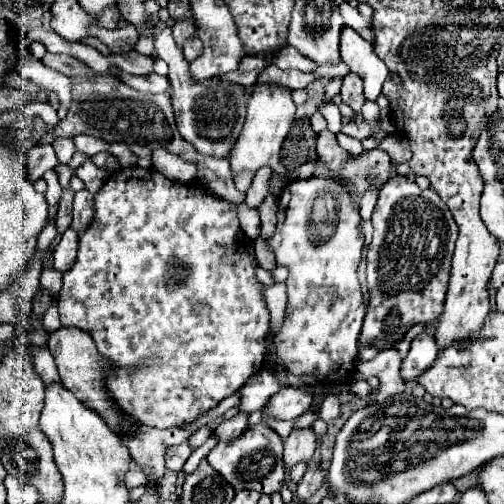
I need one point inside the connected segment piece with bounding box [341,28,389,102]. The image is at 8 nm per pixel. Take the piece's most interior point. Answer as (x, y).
(358, 54)

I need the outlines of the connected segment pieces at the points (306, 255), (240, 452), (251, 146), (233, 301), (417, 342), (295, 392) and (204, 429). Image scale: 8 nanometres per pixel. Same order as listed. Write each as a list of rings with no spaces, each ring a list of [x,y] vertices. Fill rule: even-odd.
[[[325,174],[289,182],[279,196],[277,212],[279,226],[275,236],[267,240],[267,244],[273,252],[277,252],[277,264],[289,268],[287,316],[281,332],[273,340],[277,356],[285,362],[285,368],[295,376],[309,374],[319,380],[343,380],[355,370],[359,332],[365,316],[361,282],[357,278],[357,268],[365,246],[359,210],[353,204],[353,198],[347,192],[347,188],[333,176]]]
[[[265,422],[257,426],[249,426],[245,434],[241,434],[235,440],[229,442],[219,442],[207,456],[209,464],[235,488],[235,490],[253,490],[263,492],[263,494],[273,494],[277,492],[283,482],[285,482],[285,466],[281,462],[283,458],[283,442],[277,436],[273,428],[269,428]]]
[[[255,84],[251,88],[251,98],[247,104],[247,120],[243,132],[229,154],[231,172],[251,170],[257,172],[261,166],[269,166],[279,178],[289,178],[289,172],[279,162],[279,150],[283,144],[283,134],[289,132],[295,116],[295,104],[291,100],[291,90],[279,84]]]
[[[139,166],[121,168],[119,172],[113,172],[113,176],[109,176],[105,180],[103,188],[95,194],[93,202],[95,202],[93,220],[87,226],[87,230],[79,236],[77,260],[75,260],[73,268],[63,274],[63,288],[59,290],[59,296],[57,296],[61,324],[67,328],[79,328],[79,330],[85,330],[87,334],[91,334],[99,352],[107,360],[119,364],[119,370],[113,370],[109,374],[109,392],[113,398],[117,398],[117,404],[129,416],[133,414],[135,420],[139,420],[141,424],[151,426],[151,428],[161,428],[161,430],[187,428],[199,416],[203,416],[211,408],[215,408],[223,398],[241,390],[245,386],[245,382],[263,368],[263,360],[265,360],[265,342],[267,342],[267,334],[269,334],[269,310],[265,304],[263,286],[255,278],[257,260],[249,254],[245,238],[241,238],[243,230],[241,230],[241,224],[237,218],[237,210],[233,210],[227,202],[223,202],[215,194],[211,194],[201,182],[181,184],[181,182],[165,178],[155,168],[145,170]],[[143,360],[145,362],[149,360],[149,366],[145,366],[143,370],[135,370],[135,366]]]
[[[431,332],[417,334],[411,342],[411,350],[405,362],[401,364],[401,376],[405,380],[415,380],[421,372],[425,372],[435,362],[437,354],[439,354],[439,346],[433,334]]]
[[[285,386],[281,388],[279,394],[275,394],[269,400],[269,404],[261,412],[263,412],[263,420],[267,420],[269,416],[277,420],[293,420],[305,414],[307,410],[311,410],[311,406],[313,406],[311,394],[293,386]]]
[[[201,426],[201,428],[197,428],[197,430],[191,434],[189,444],[197,448],[197,446],[201,446],[201,444],[203,444],[203,442],[205,442],[205,440],[211,436],[211,434],[213,434],[213,430],[211,430],[209,426]]]

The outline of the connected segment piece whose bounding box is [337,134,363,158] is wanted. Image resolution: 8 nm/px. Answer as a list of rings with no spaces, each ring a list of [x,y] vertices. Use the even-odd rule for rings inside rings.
[[[337,134],[337,140],[339,140],[339,144],[341,144],[353,158],[357,158],[357,156],[363,154],[363,146],[361,146],[359,140],[355,140],[355,138],[347,136],[347,134]]]

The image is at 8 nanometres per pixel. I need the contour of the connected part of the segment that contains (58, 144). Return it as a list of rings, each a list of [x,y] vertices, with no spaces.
[[[53,138],[53,148],[57,152],[59,162],[63,162],[63,164],[67,164],[75,152],[73,138]]]

